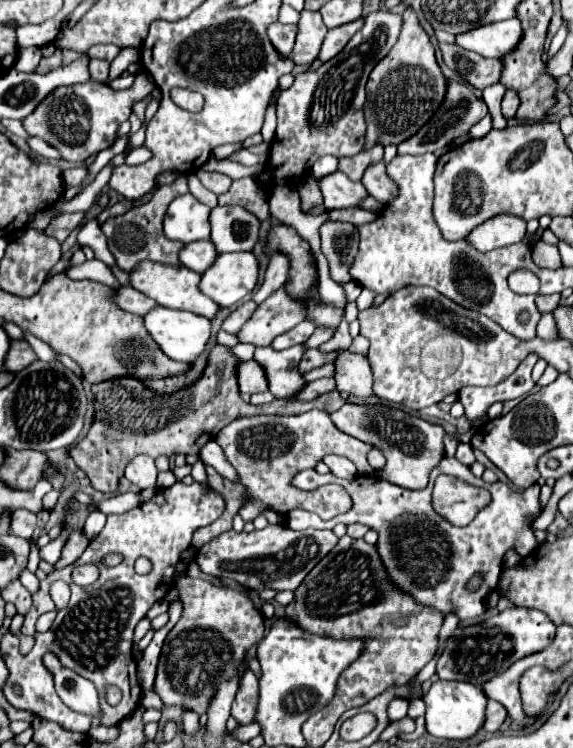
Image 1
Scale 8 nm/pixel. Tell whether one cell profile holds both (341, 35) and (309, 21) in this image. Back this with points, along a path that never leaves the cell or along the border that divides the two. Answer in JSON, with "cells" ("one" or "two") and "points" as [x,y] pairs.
{"cells":"two","points":[[317,61],[317,57],[320,53],[322,42],[324,41],[324,38],[326,37],[326,34],[328,33],[329,29]]}

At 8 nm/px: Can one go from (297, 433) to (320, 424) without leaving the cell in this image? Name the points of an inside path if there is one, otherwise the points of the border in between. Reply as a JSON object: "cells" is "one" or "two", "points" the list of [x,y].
{"cells":"one","points":[[308,420]]}

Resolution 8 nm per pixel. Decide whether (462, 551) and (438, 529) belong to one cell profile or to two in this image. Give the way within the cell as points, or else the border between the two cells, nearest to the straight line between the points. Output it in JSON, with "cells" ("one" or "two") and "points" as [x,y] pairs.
{"cells":"one","points":[[453,537]]}

